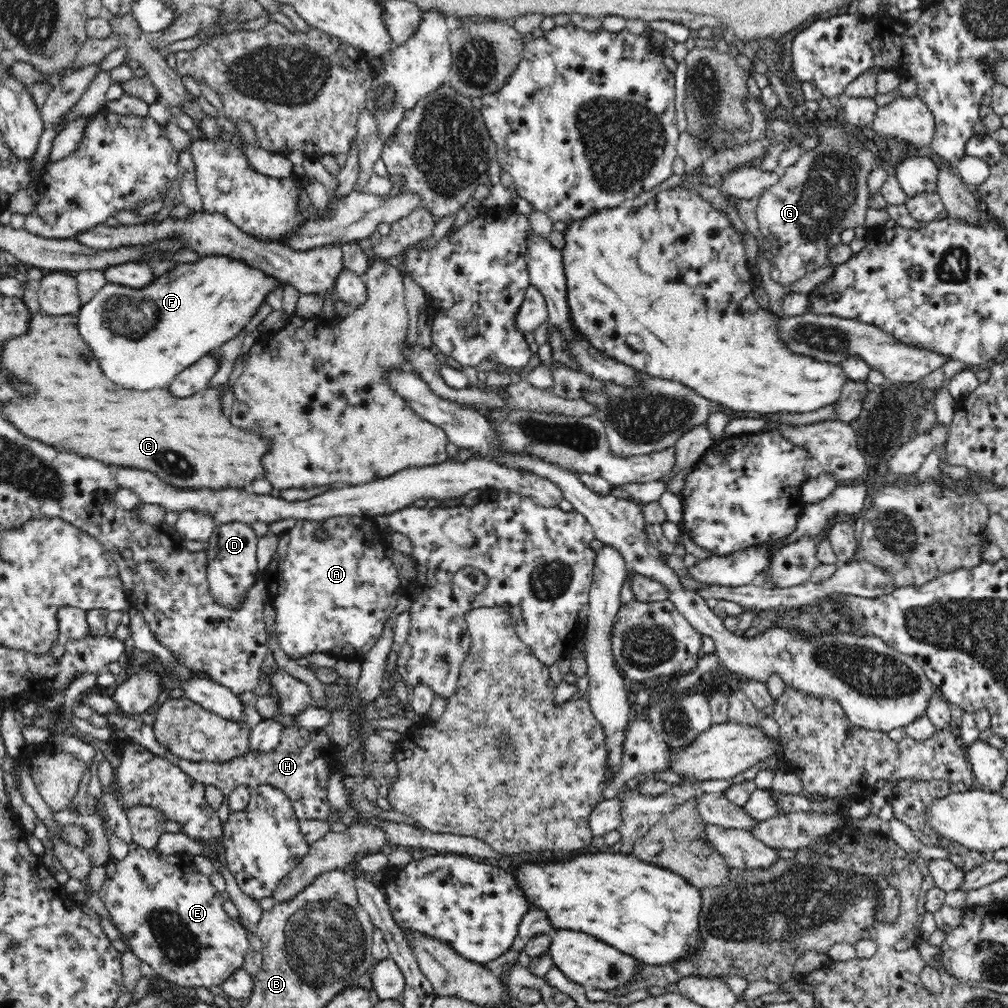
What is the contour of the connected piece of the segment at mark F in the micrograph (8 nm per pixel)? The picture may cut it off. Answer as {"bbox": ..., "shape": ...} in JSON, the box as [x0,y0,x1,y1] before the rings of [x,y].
{"bbox":[77,257,281,390],"shape":[[[202,257],[195,263],[180,263],[141,289],[106,283],[90,302],[80,307],[77,314],[79,334],[96,354],[104,374],[118,386],[130,390],[164,388],[198,358],[232,340],[246,322],[250,322],[256,308],[264,304],[266,294],[281,285],[278,279],[248,267],[246,263],[228,257]]]}

